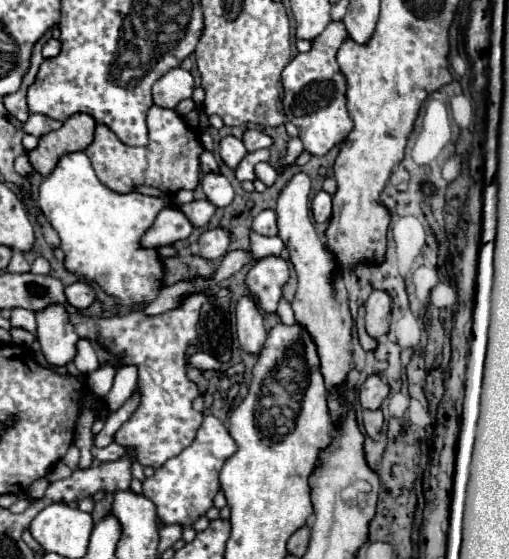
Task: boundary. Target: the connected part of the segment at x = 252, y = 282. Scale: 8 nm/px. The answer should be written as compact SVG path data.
M270 256L256 262L256 266L248 272L246 284L250 296L258 302L264 312L276 312L278 300L282 298L282 284L288 280L288 264L282 258Z

